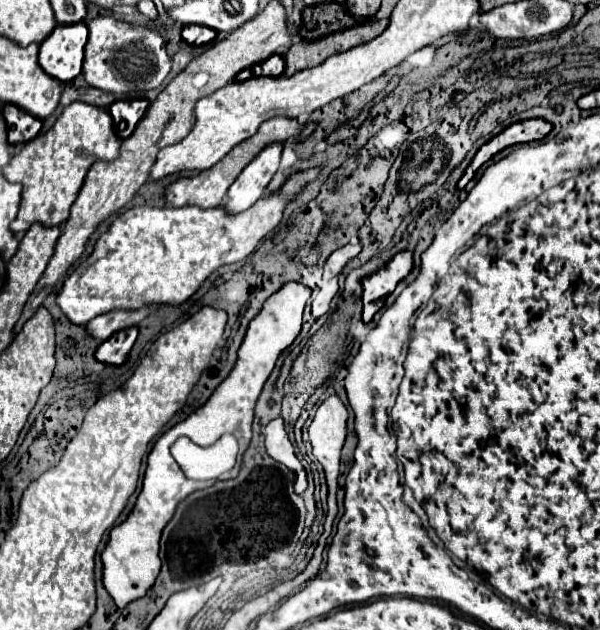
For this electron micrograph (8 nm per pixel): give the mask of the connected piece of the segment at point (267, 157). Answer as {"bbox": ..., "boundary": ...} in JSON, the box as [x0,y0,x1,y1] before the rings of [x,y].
{"bbox":[225,143,283,213],"boundary":[[[271,143],[267,145],[235,179],[235,183],[229,187],[225,209],[231,213],[239,213],[249,209],[265,191],[269,181],[273,179],[275,171],[279,169],[283,143]]]}

